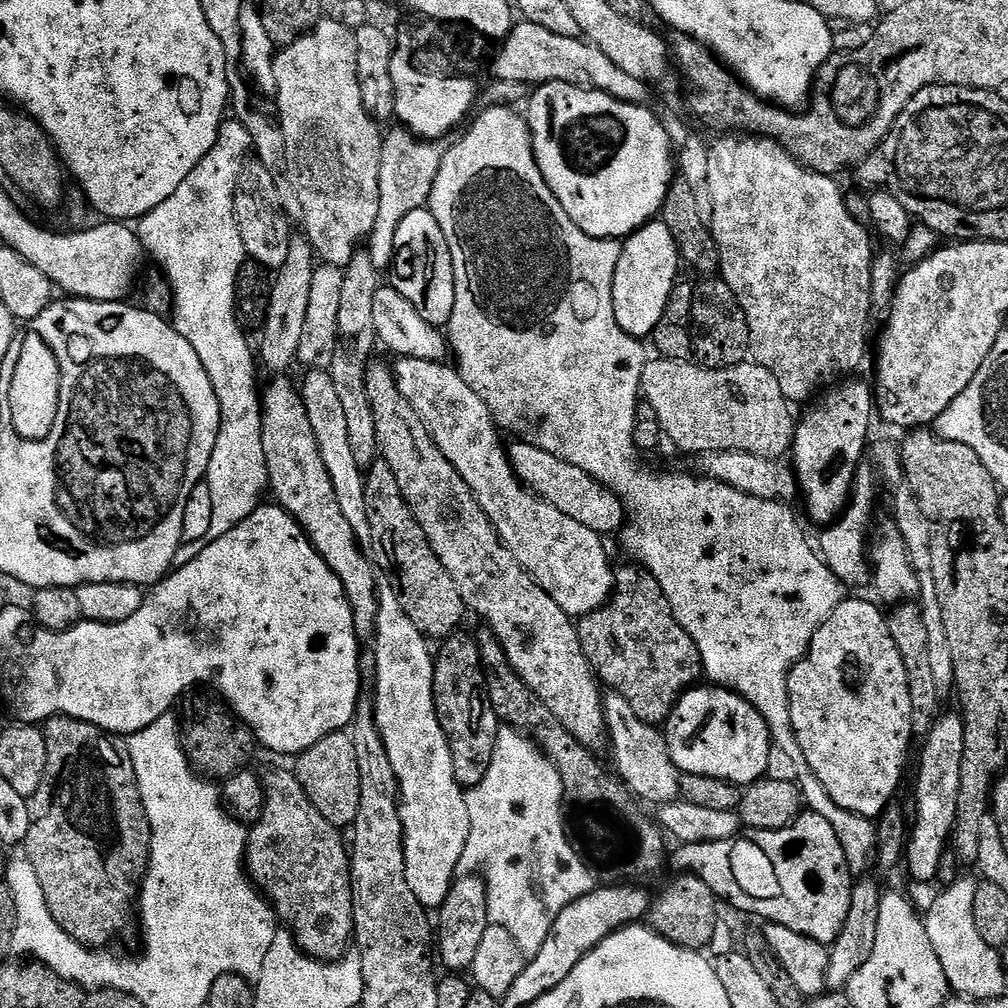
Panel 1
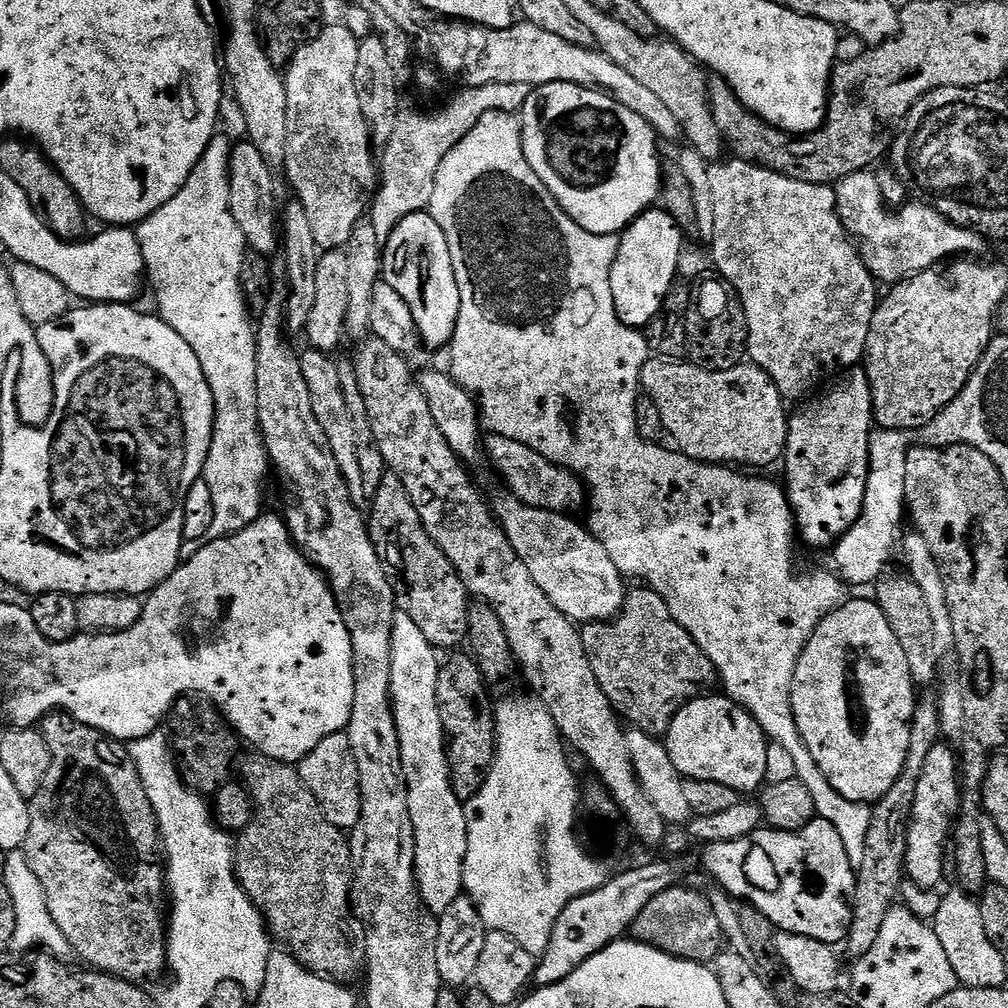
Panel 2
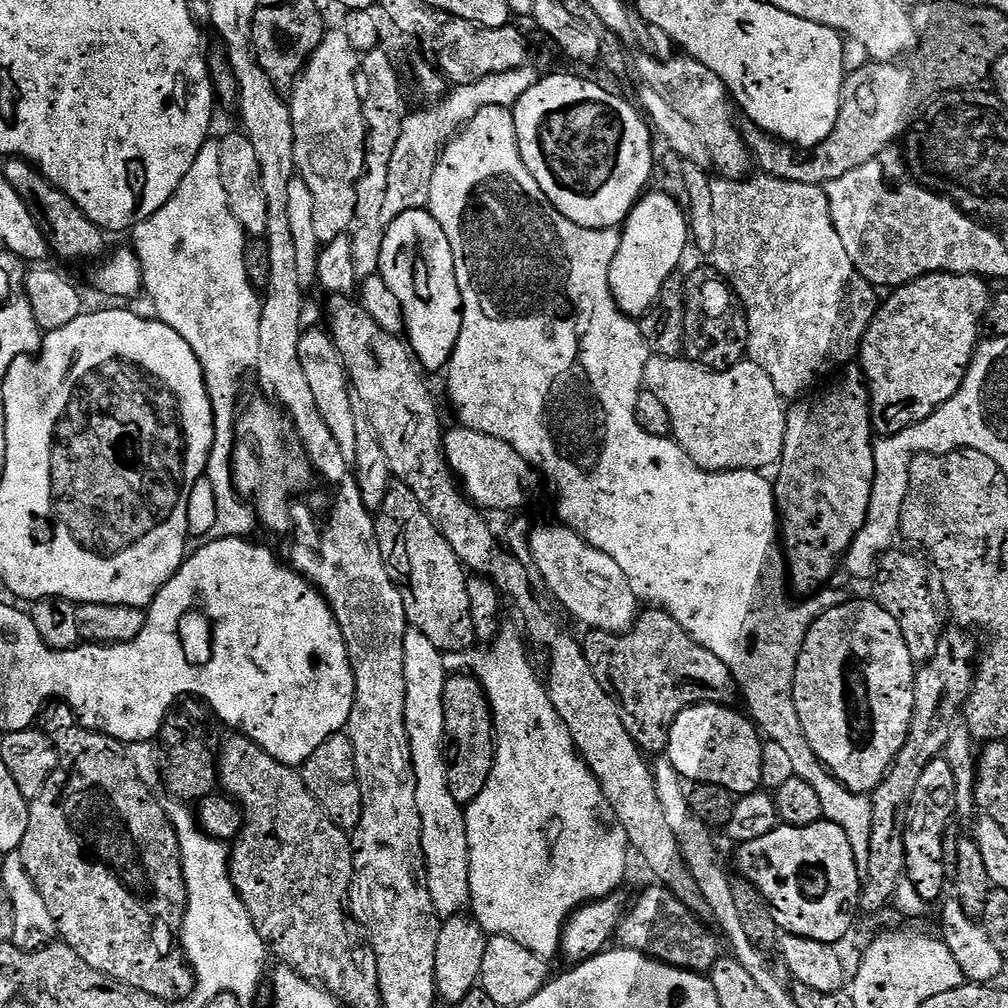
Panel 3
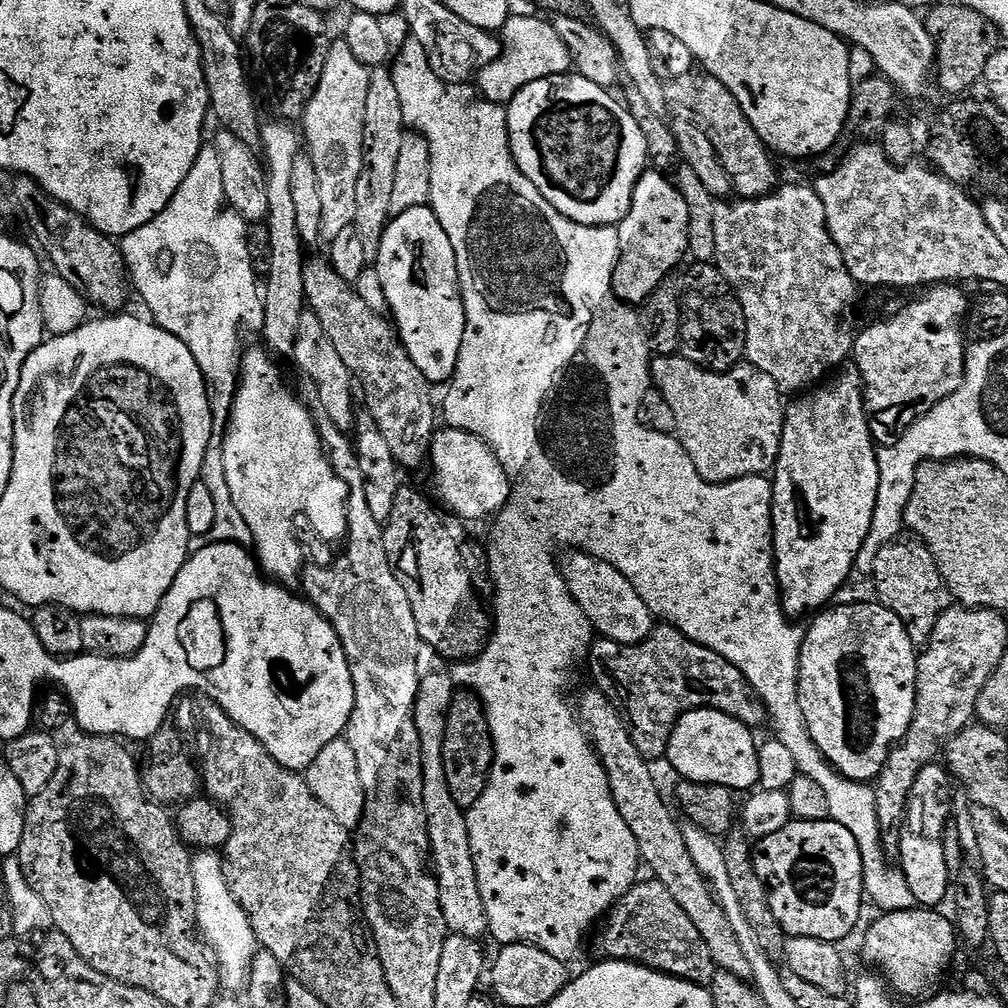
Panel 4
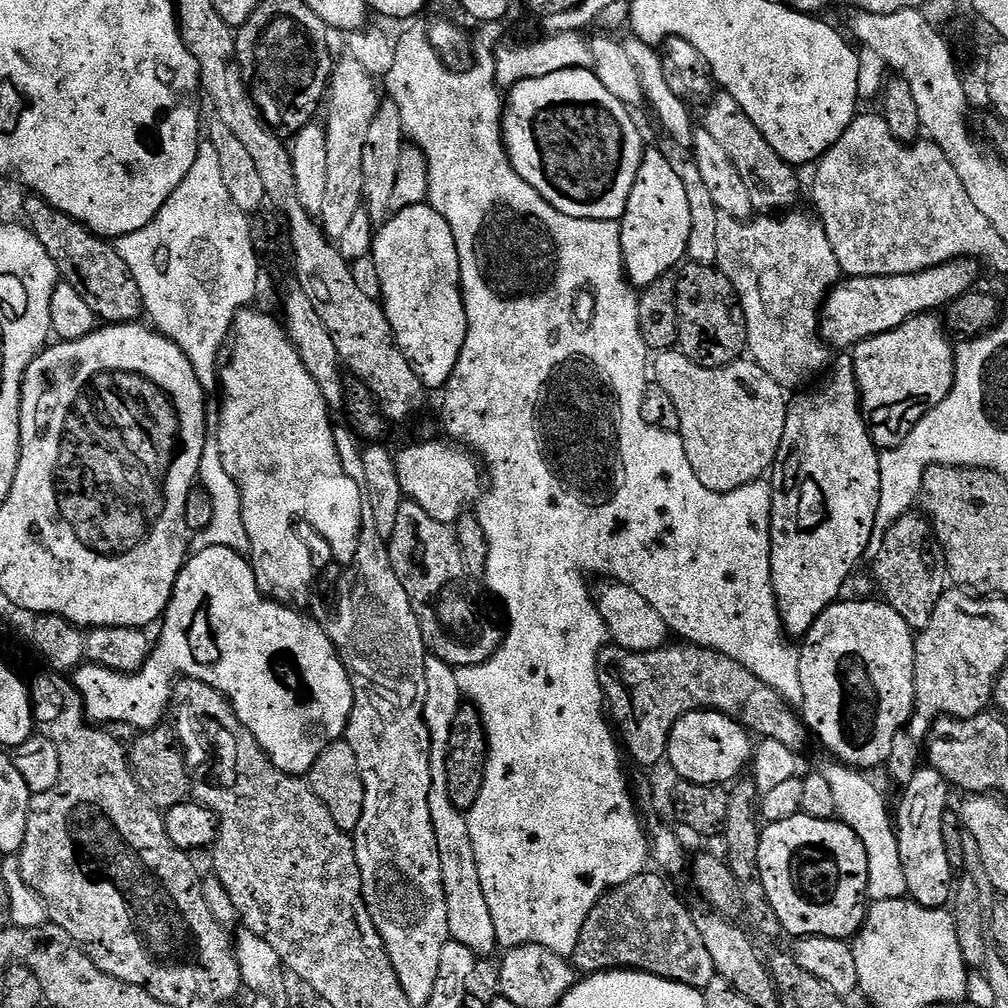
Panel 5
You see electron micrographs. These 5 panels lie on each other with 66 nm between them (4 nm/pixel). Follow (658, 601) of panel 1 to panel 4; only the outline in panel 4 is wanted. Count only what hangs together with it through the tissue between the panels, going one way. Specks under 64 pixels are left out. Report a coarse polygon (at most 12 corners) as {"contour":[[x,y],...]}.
{"contour":[[667,622],[593,639],[591,683],[638,754],[667,757],[695,708],[769,723],[738,666]]}

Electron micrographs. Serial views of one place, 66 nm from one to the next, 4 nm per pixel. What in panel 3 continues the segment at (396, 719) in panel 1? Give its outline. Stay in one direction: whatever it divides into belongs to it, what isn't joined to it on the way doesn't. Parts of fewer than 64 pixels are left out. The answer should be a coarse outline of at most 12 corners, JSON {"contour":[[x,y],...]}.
{"contour":[[404,635],[404,721],[436,912],[470,904],[464,808],[450,794],[444,660]]}

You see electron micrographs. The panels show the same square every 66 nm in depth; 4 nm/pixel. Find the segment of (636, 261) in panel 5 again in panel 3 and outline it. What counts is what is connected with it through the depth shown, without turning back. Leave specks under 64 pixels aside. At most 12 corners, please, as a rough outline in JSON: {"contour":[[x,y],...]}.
{"contour":[[657,190],[622,225],[610,294],[643,318],[690,248],[685,209]]}

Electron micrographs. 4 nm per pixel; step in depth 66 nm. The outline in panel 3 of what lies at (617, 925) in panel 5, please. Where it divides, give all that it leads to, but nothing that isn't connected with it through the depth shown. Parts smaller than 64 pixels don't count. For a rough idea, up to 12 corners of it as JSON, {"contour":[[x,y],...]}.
{"contour":[[669,888],[646,889],[616,930],[619,947],[711,973],[717,933]]}

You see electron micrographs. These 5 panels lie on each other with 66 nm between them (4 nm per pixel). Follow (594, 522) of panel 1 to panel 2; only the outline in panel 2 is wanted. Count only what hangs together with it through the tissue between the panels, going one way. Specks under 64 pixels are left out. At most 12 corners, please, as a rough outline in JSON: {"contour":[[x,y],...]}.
{"contour":[[514,438],[482,444],[507,491],[530,508],[585,507],[579,476]]}

